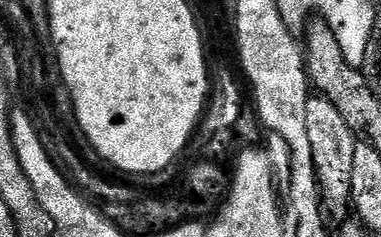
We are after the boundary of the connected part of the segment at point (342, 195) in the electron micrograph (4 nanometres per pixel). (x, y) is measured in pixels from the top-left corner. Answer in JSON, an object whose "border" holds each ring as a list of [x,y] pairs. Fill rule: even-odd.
{"border":[[[317,93],[311,94],[304,109],[304,121],[312,149],[312,161],[316,165],[322,205],[331,220],[345,220],[352,207],[352,160],[356,154],[356,145],[360,142],[359,136],[352,129],[348,129],[348,121],[344,121],[340,109],[336,109],[336,105],[332,105],[332,101],[328,101],[326,96]]]}

